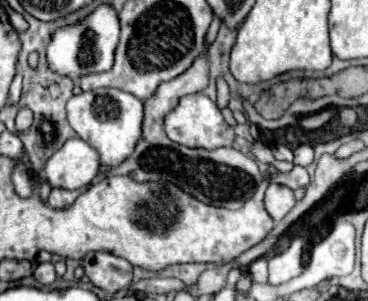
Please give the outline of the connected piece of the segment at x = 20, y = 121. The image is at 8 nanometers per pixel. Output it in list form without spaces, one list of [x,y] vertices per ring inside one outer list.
[[[22,107],[20,113],[16,115],[16,129],[18,133],[26,133],[32,125],[32,111],[28,107]]]

